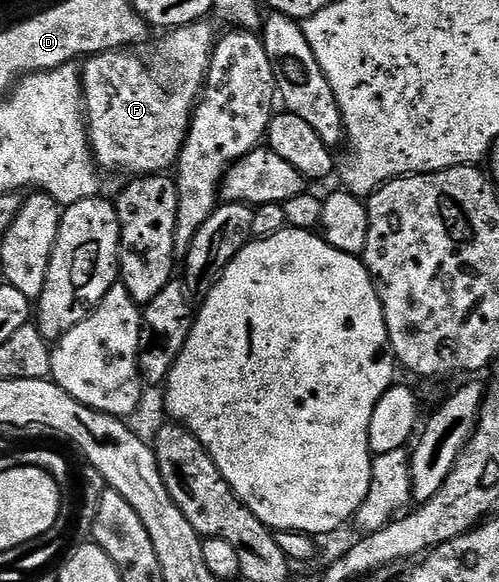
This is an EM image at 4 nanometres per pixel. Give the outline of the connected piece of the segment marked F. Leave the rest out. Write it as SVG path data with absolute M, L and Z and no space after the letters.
M198 22L187 28L175 28L157 52L173 64L173 84L165 85L151 69L145 65L143 57L137 50L114 50L96 53L84 61L81 72L81 90L83 107L87 113L89 143L91 151L100 167L114 168L117 172L130 172L130 177L155 176L165 174L176 165L183 142L189 133L189 126L199 97L207 84L209 63L215 47L214 25L209 22Z

